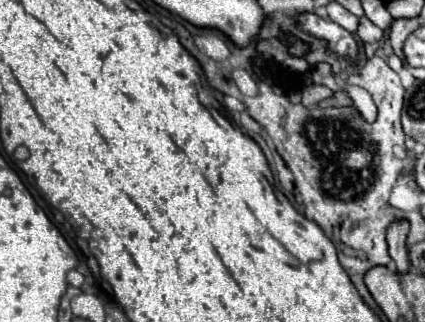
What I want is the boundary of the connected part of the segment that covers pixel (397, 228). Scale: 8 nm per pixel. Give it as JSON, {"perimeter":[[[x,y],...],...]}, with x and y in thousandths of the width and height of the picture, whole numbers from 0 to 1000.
{"perimeter":[[[941,686],[941,693],[927,693],[918,711],[913,711],[913,767],[918,767],[918,798],[927,804],[932,817],[932,842],[936,848],[955,848],[960,842],[960,811],[955,811],[955,730],[960,730],[960,686]]]}

